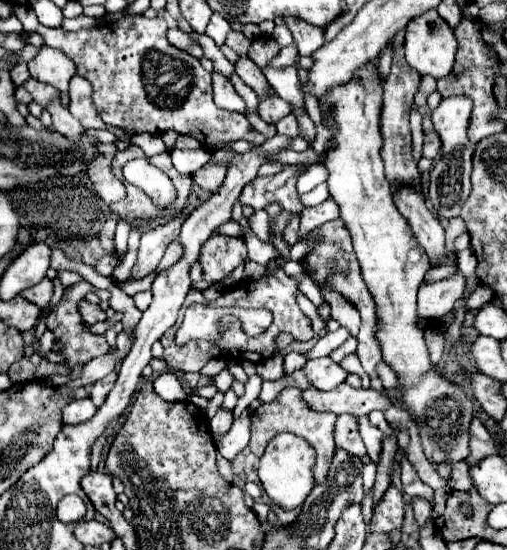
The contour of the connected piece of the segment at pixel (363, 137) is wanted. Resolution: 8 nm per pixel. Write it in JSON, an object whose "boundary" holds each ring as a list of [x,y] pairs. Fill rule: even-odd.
{"boundary":[[[367,62],[359,66],[347,84],[333,86],[319,98],[321,114],[333,116],[333,128],[331,140],[335,142],[333,148],[325,154],[325,168],[329,172],[327,186],[331,198],[337,202],[341,210],[341,220],[345,222],[345,228],[351,234],[353,250],[361,266],[361,276],[365,284],[369,286],[369,292],[375,298],[377,306],[377,340],[383,350],[383,360],[387,366],[391,366],[399,382],[403,386],[403,404],[407,404],[407,410],[415,418],[419,426],[419,434],[423,440],[423,450],[431,462],[459,462],[465,458],[469,450],[469,422],[475,412],[475,402],[467,398],[467,394],[453,386],[447,378],[439,376],[435,372],[435,366],[429,362],[427,346],[423,340],[423,328],[417,324],[417,288],[423,282],[425,272],[431,268],[429,262],[425,262],[425,252],[421,252],[421,246],[417,246],[417,240],[413,238],[413,232],[407,224],[407,220],[397,212],[397,206],[393,202],[393,196],[389,192],[389,182],[385,178],[385,166],[381,158],[383,148],[383,136],[381,136],[381,108],[383,108],[383,80],[379,76],[379,68],[375,62]]]}

